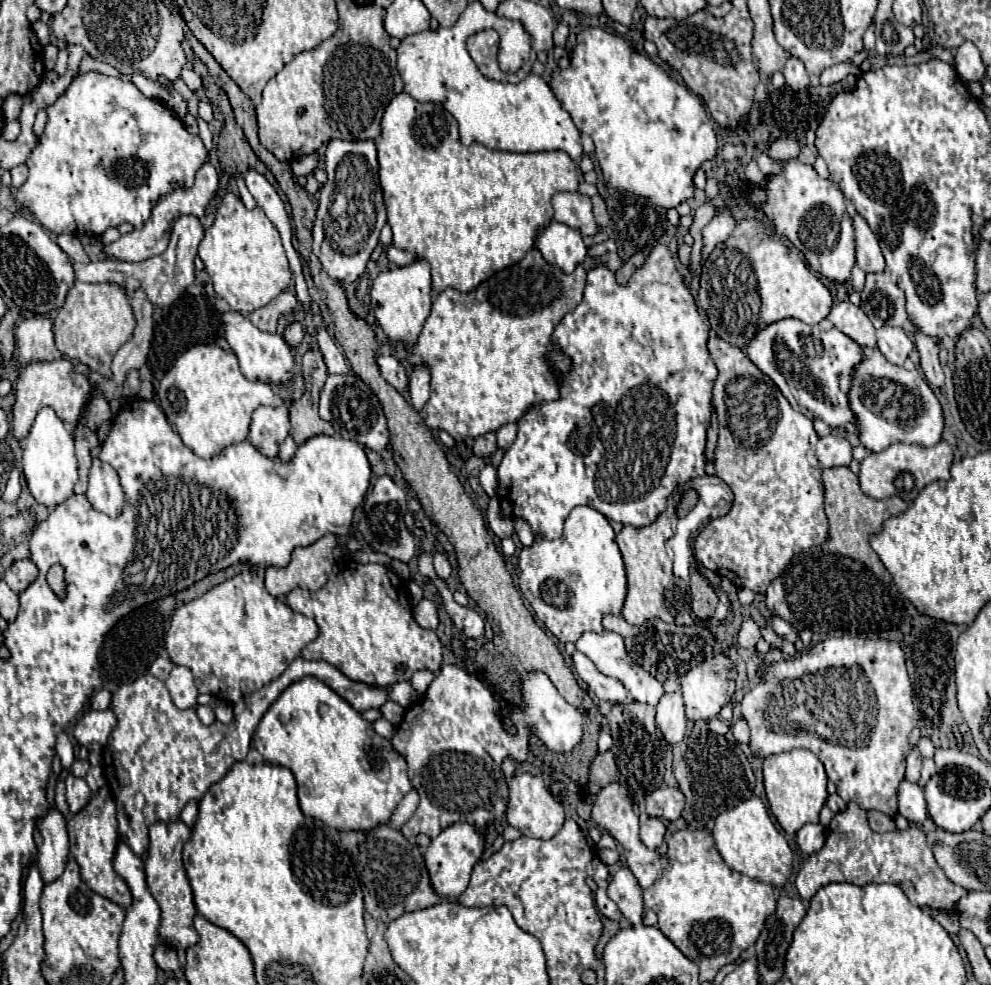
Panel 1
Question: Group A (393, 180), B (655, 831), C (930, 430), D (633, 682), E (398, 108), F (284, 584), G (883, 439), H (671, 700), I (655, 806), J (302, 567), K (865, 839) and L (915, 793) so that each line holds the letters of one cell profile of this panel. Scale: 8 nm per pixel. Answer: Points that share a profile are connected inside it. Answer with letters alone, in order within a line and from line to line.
A E
B
C G
D
F J
H
I
K
L

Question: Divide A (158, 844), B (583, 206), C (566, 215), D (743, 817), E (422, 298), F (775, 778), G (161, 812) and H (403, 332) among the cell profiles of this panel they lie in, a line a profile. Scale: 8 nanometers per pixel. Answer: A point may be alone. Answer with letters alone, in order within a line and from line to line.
A
B C
D
E H
F
G

